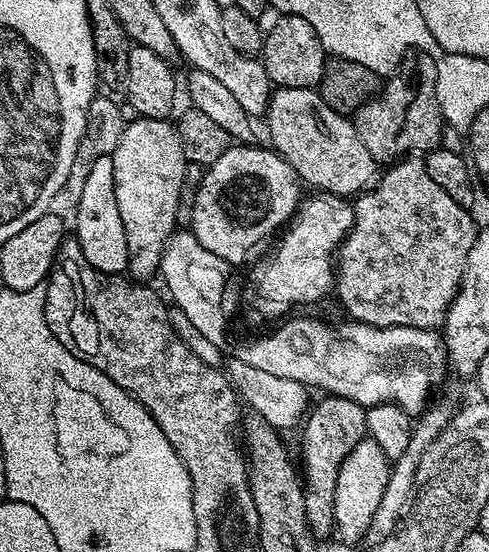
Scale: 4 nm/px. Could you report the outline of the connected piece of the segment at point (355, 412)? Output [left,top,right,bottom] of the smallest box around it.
[300,395,368,533]

